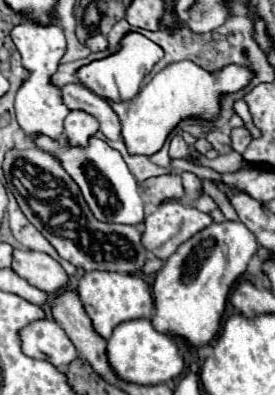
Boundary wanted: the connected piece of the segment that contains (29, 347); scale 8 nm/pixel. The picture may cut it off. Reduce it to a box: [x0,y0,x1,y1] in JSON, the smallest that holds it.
[21,319,79,369]

